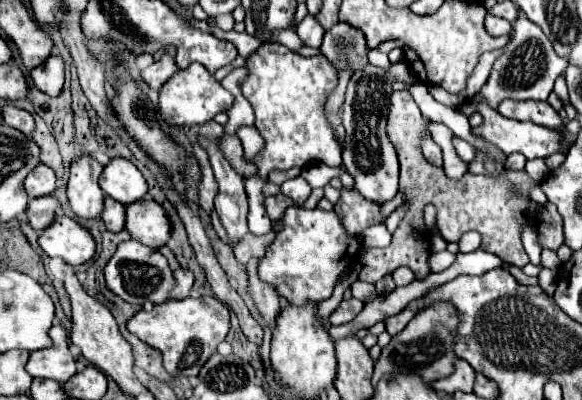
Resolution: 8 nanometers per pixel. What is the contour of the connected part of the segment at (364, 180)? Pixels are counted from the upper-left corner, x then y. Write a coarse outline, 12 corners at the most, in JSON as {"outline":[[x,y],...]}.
{"outline":[[407,62],[363,66],[347,86],[343,166],[373,202],[399,190],[389,96]]}

